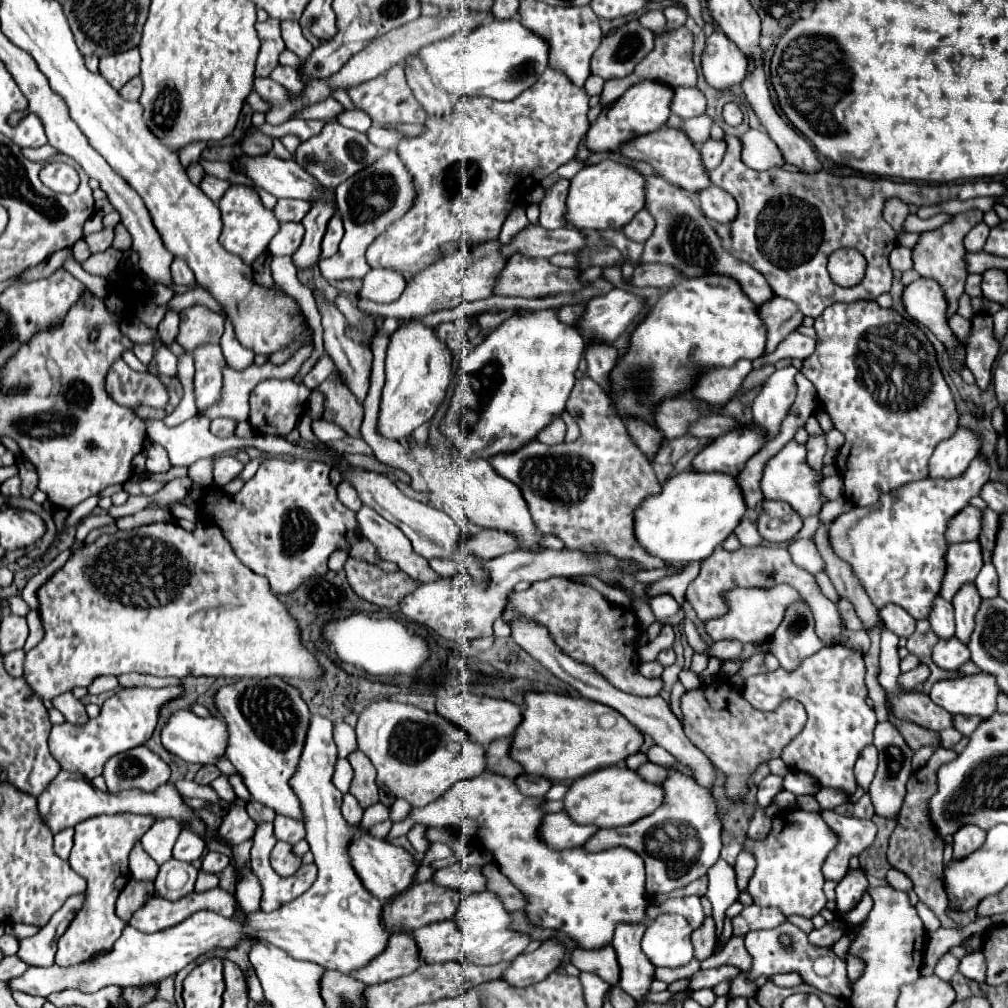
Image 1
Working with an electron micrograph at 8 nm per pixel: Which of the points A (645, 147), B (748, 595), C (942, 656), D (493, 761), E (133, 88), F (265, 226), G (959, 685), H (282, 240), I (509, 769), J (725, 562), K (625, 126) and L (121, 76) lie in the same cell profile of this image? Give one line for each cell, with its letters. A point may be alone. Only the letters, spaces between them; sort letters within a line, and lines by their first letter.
A
B
C
D I
E
F
G
H
J
K
L

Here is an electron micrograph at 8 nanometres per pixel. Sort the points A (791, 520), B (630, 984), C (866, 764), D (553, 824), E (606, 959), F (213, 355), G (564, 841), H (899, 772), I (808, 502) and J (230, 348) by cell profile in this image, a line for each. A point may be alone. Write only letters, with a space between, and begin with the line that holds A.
A
B
C
D G
E
F
H
I
J

